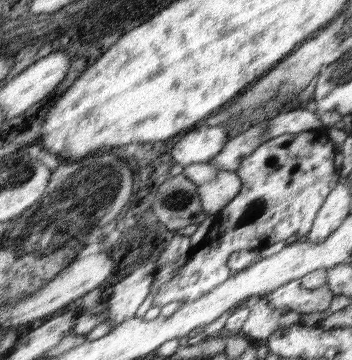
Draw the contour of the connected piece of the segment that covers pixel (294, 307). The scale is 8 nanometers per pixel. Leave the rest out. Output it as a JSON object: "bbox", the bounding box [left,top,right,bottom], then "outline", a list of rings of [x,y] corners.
{"bbox":[233,278,334,315],"outline":[[[294,278],[272,291],[242,300],[236,306],[233,306],[233,309],[245,305],[252,310],[263,297],[267,297],[267,302],[274,310],[280,310],[284,313],[284,309],[289,309],[302,315],[325,312],[330,307],[334,294],[330,291],[328,285],[318,289],[304,289],[301,286],[301,281]]]}

